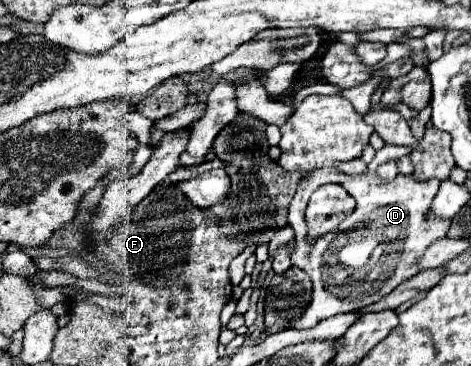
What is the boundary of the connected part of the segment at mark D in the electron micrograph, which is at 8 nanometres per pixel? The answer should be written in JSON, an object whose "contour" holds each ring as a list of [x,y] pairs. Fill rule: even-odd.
{"contour":[[[333,169],[307,171],[289,205],[288,220],[297,239],[297,249],[291,255],[291,263],[311,277],[313,297],[309,309],[305,309],[305,313],[293,321],[291,327],[311,329],[319,321],[329,319],[337,313],[373,305],[391,293],[397,285],[413,277],[417,273],[417,261],[423,251],[435,239],[441,239],[449,229],[449,221],[425,219],[425,213],[437,195],[437,189],[439,181],[415,181],[413,175],[397,175],[389,183],[377,183],[373,173],[351,177]],[[325,183],[343,185],[357,201],[357,207],[335,231],[323,235],[307,247],[305,210],[311,193]]]}

